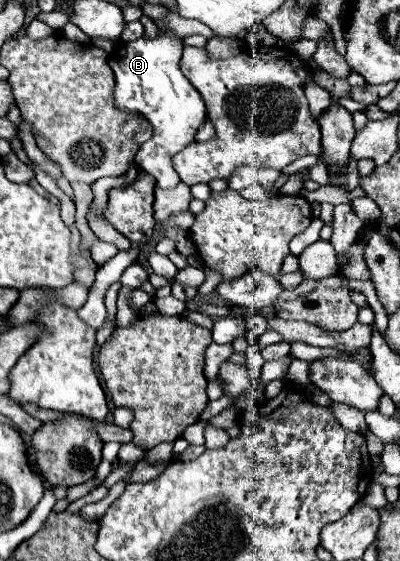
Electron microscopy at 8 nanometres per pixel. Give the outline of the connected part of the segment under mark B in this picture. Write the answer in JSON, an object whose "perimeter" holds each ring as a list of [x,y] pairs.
{"perimeter":[[[158,29],[156,37],[140,37],[124,43],[116,49],[116,55],[110,55],[108,59],[116,75],[116,105],[130,113],[142,113],[152,123],[154,133],[150,141],[140,145],[134,161],[140,169],[150,173],[162,189],[170,189],[180,183],[180,177],[172,169],[172,157],[194,141],[194,133],[206,121],[200,93],[180,71],[182,47],[182,41],[172,31]]]}

